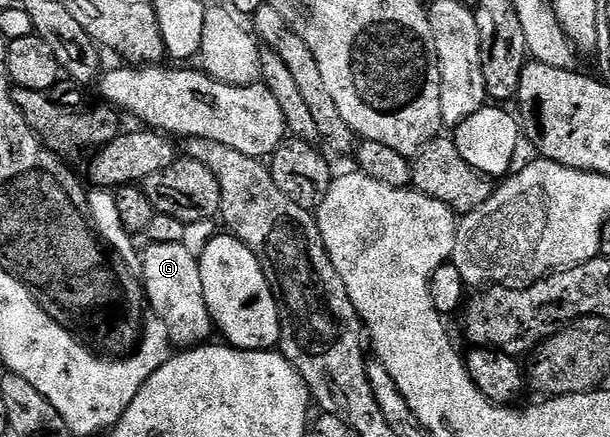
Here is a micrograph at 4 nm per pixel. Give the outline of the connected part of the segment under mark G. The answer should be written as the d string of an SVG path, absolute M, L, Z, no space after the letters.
M153 242L147 248L149 250L145 249L142 254L142 285L151 313L168 326L173 347L195 348L207 343L214 327L202 292L197 255L191 254L183 242Z

